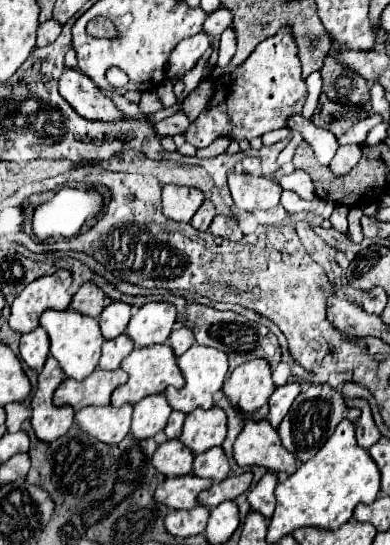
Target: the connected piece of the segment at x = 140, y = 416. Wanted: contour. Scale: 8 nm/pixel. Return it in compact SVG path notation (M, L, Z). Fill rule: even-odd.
M150 395L134 405L130 433L138 439L154 437L158 431L166 427L170 413L172 407L164 395Z

